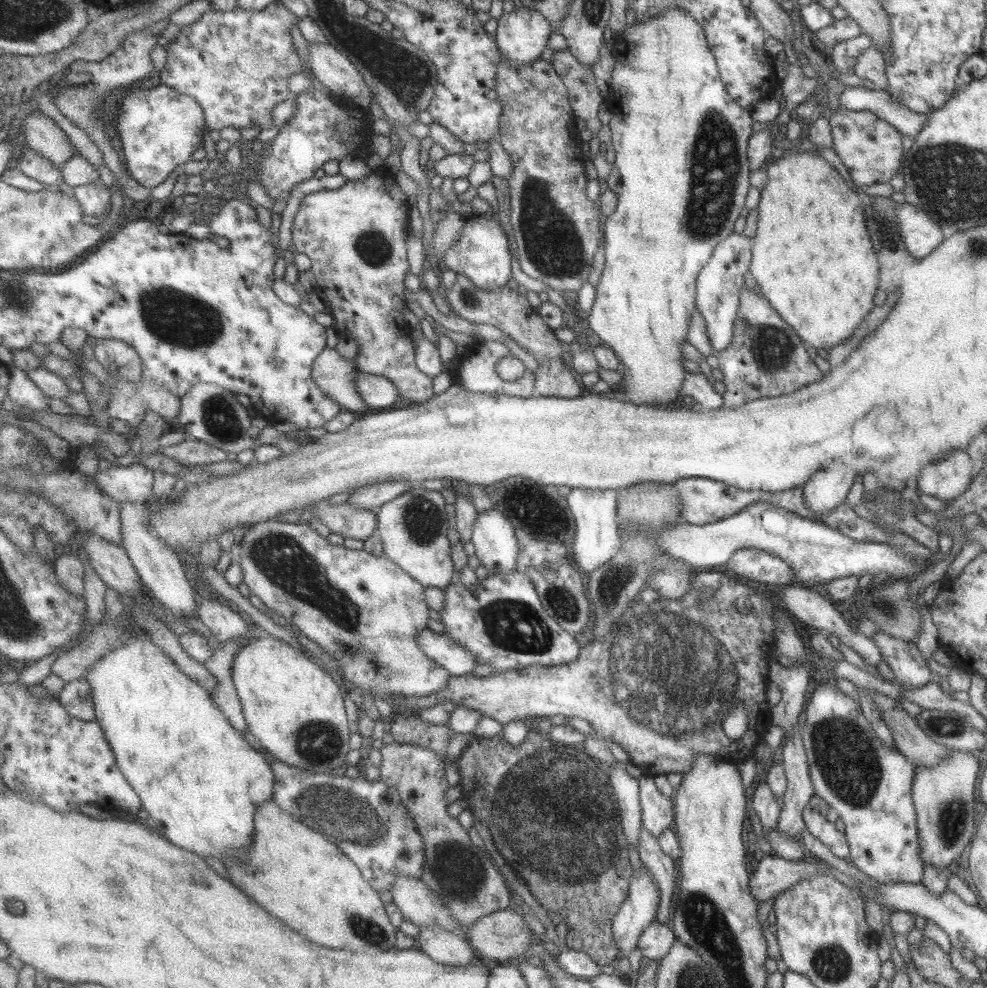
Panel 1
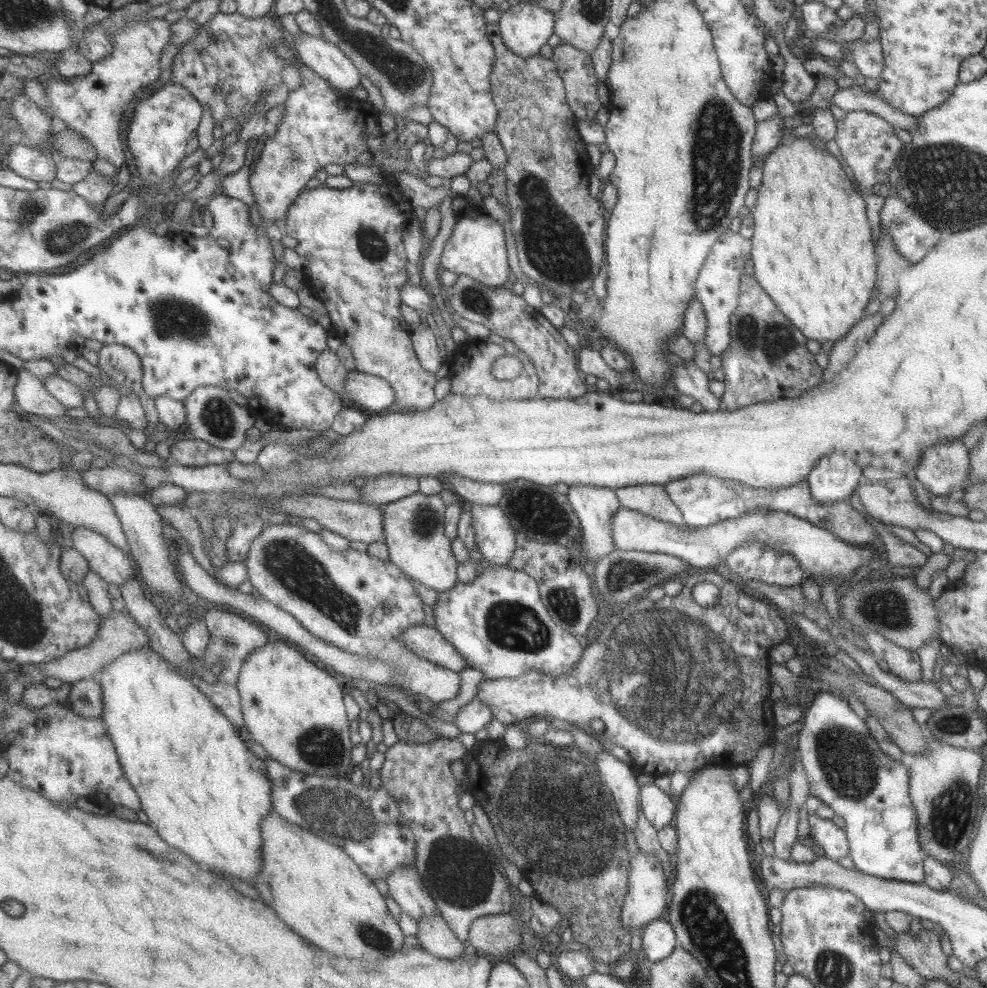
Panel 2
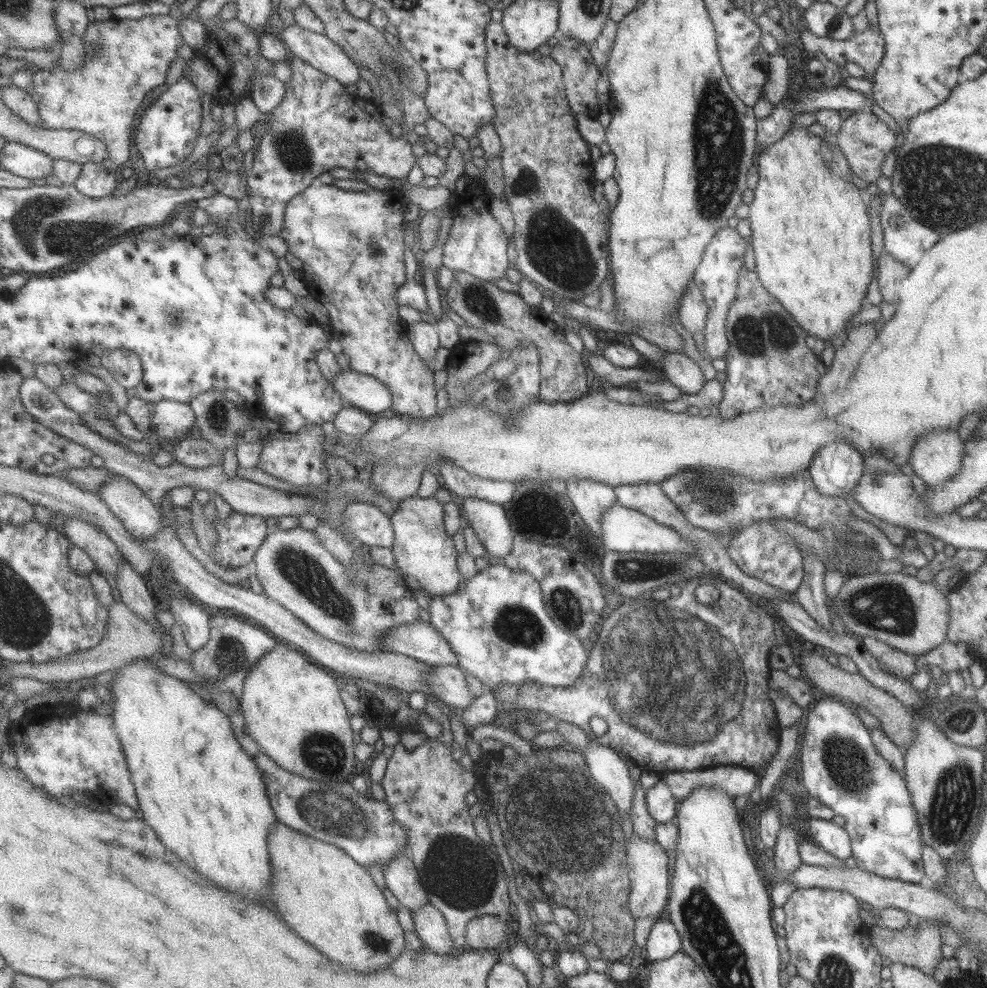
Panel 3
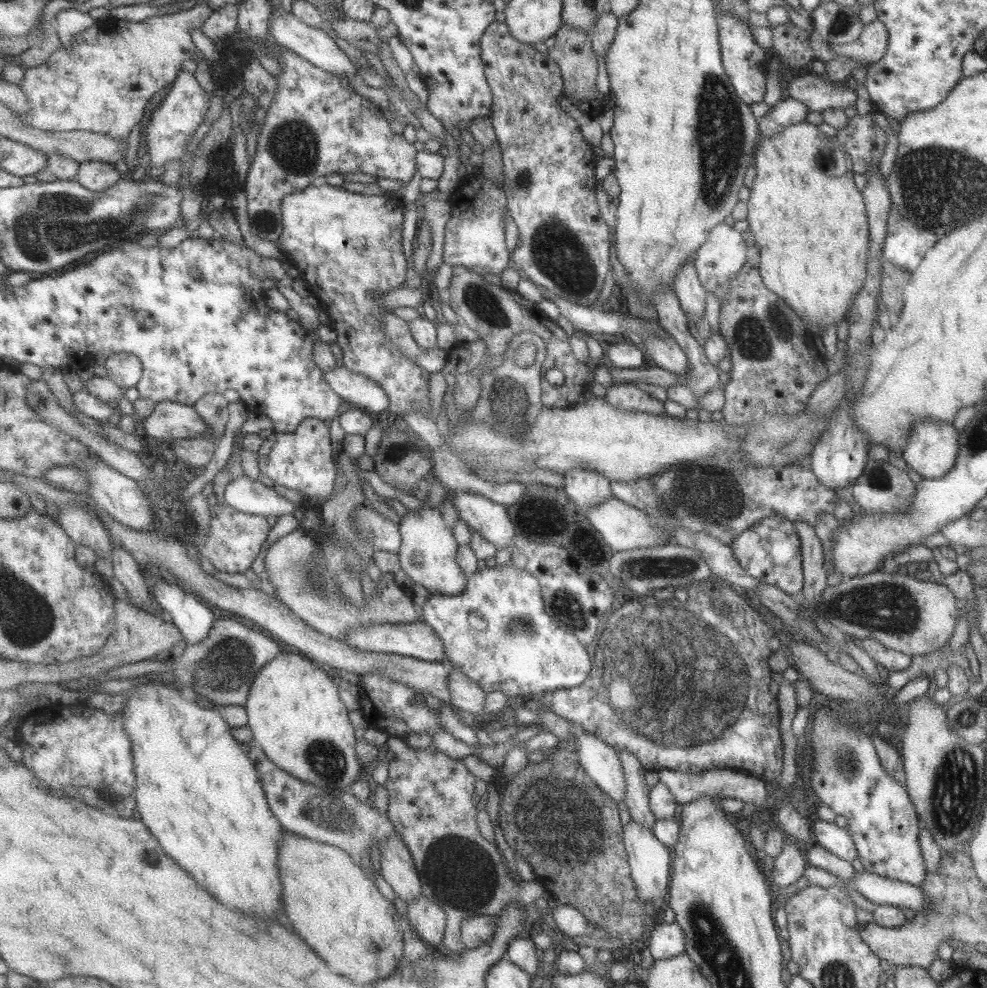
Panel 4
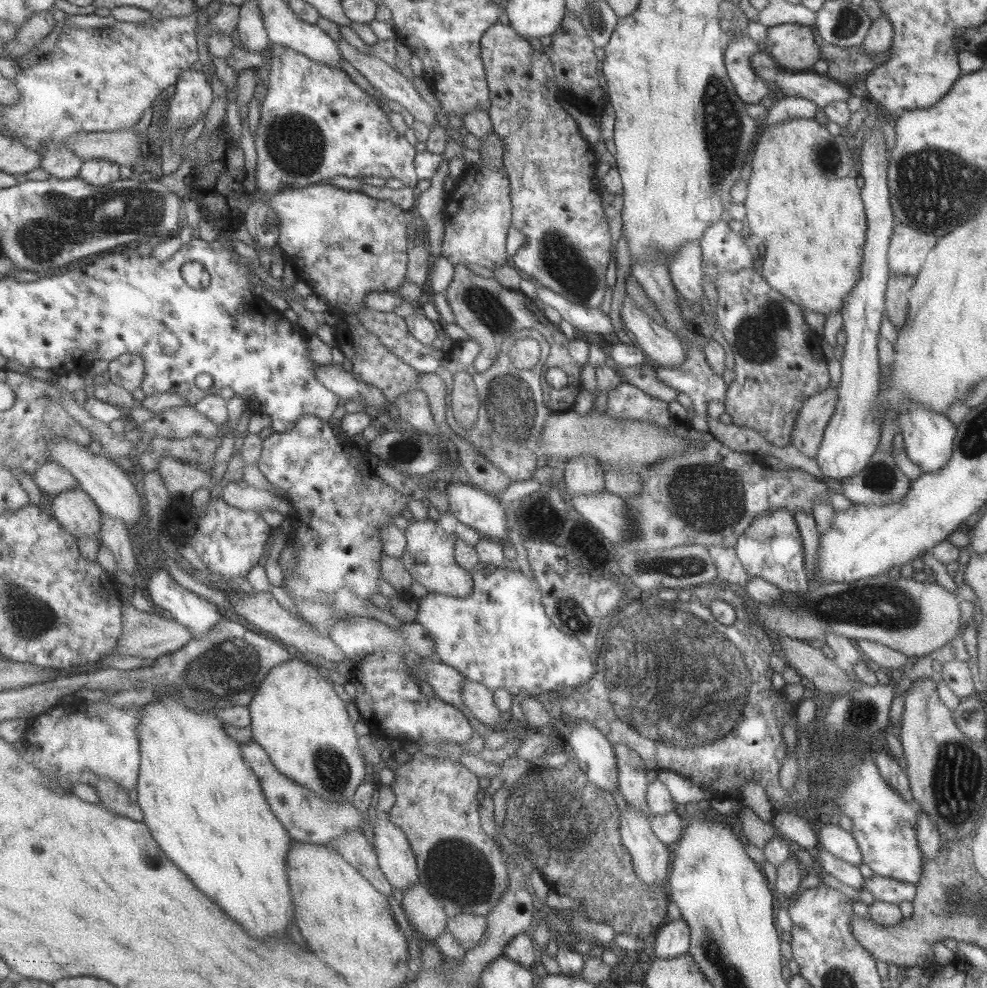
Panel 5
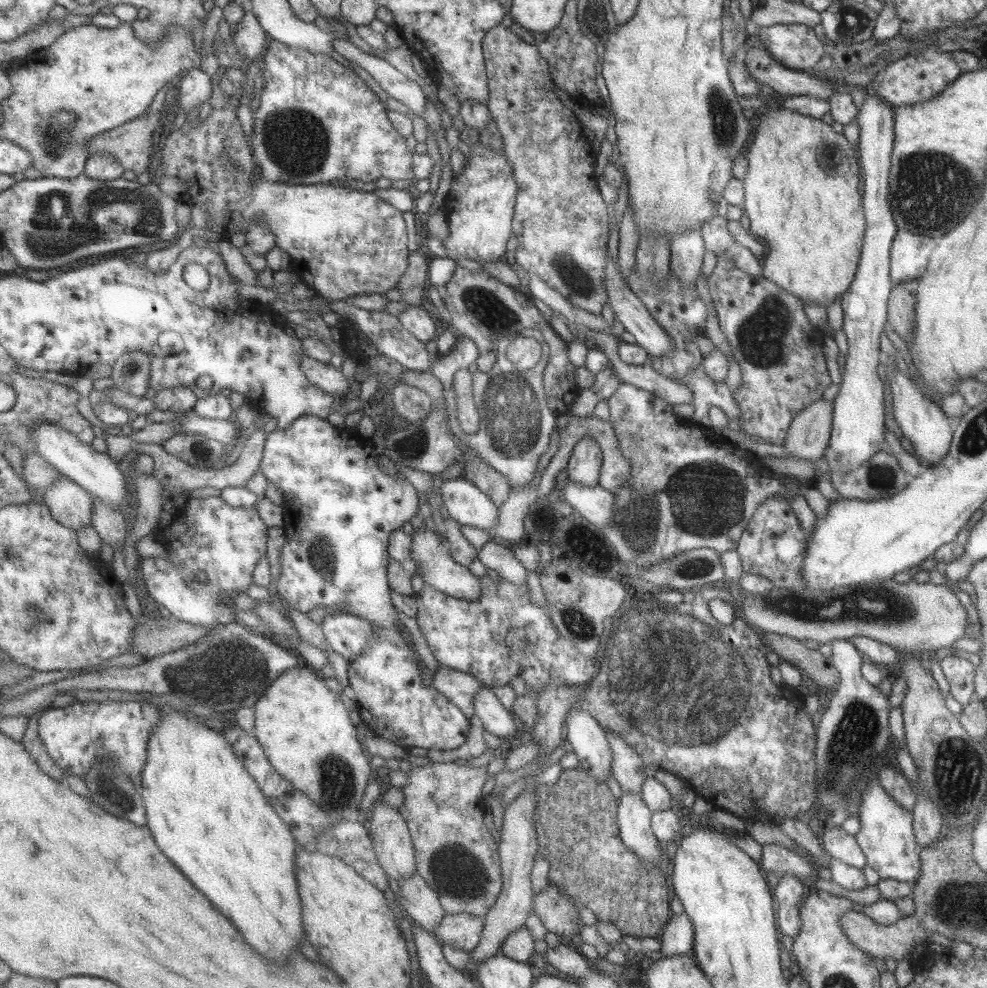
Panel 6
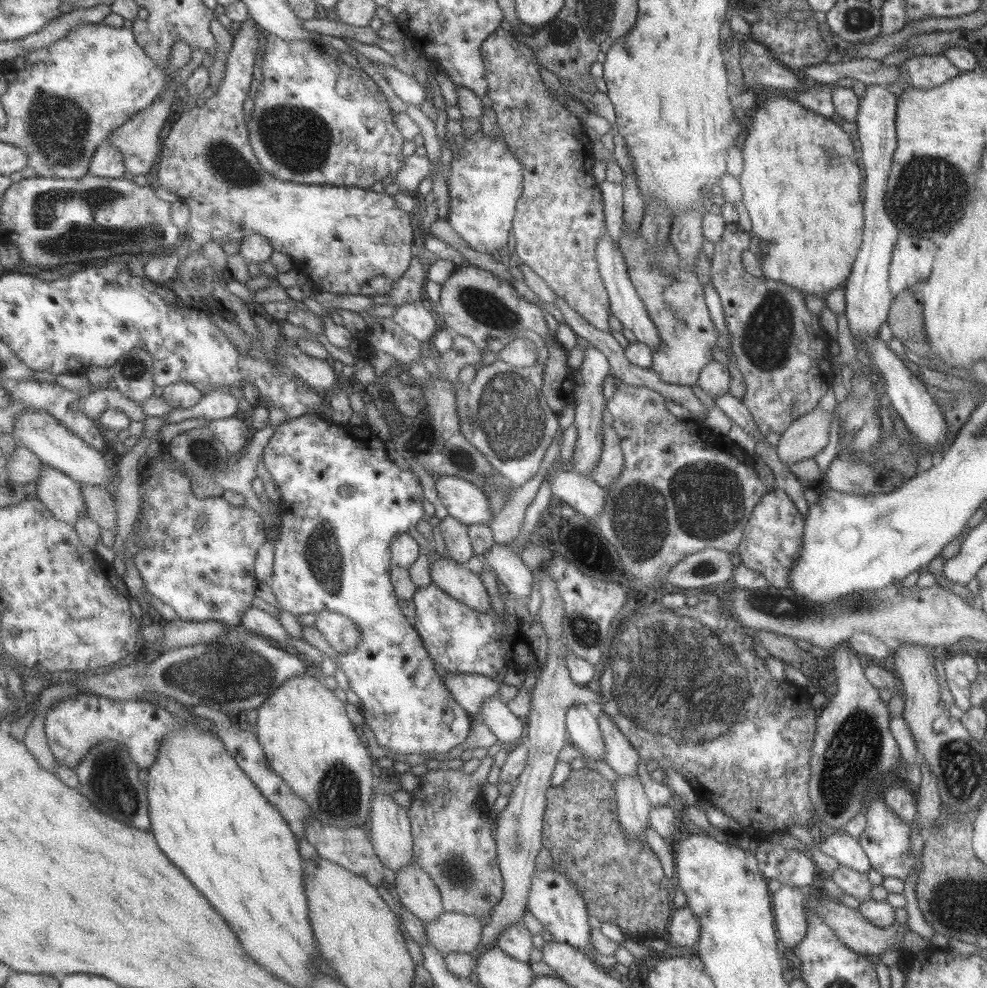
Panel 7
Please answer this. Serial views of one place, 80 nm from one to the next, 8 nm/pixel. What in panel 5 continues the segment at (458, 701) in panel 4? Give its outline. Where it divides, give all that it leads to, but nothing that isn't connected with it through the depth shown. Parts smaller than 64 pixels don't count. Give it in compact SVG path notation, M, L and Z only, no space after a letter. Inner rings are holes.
M471 680L465 681L462 686L464 686L462 688L463 703L465 703L465 706L467 706L467 708L469 708L469 710L478 718L479 726L481 726L484 730L490 727L493 730L501 731L514 726L508 714L503 713L502 710L497 708L494 690L485 686L482 682L473 682Z

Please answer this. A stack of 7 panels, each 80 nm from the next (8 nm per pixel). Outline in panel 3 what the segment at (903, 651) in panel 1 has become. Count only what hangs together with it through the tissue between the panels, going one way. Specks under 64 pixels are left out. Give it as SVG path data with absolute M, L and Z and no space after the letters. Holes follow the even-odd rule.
M865 635L862 645L867 652L874 656L879 663L885 664L888 672L897 678L910 678L916 673L916 655L910 655L900 650L887 646L882 640L873 635Z

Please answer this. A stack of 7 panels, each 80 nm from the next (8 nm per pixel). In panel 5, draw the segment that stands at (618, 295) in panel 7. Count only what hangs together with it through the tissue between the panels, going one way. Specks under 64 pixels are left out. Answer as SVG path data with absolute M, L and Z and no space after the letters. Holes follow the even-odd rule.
M627 294L622 298L620 316L625 330L630 330L635 336L635 345L647 354L653 362L657 362L658 366L677 368L684 361L686 352L680 343L680 339L671 333L668 328L657 324L646 313L637 309Z

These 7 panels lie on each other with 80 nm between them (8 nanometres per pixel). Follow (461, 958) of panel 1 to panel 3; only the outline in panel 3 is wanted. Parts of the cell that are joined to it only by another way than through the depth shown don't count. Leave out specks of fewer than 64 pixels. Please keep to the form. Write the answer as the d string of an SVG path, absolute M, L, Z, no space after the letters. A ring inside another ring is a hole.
M433 904L425 905L423 909L412 913L417 934L424 942L426 950L441 955L451 955L456 944L449 934L449 926L445 915Z

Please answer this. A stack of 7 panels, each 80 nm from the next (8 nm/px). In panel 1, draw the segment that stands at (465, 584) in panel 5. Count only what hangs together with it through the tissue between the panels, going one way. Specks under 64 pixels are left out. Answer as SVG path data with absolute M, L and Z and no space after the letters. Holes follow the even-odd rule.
M415 485L376 510L377 532L385 546L385 555L426 587L448 588L456 581L452 541L448 537L451 525L449 509L441 492Z

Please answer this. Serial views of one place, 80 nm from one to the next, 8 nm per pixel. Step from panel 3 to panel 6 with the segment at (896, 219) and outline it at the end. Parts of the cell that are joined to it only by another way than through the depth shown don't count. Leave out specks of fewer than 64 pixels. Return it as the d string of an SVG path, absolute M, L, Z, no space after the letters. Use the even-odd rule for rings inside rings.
M896 230L889 251L889 276L892 284L919 278L927 266L935 242L937 240L930 236Z

